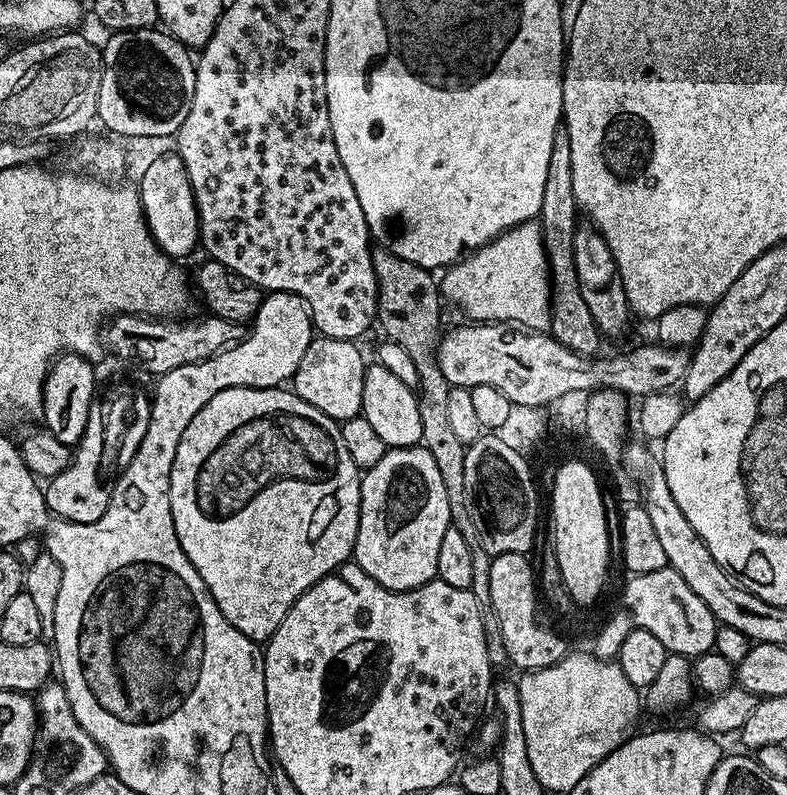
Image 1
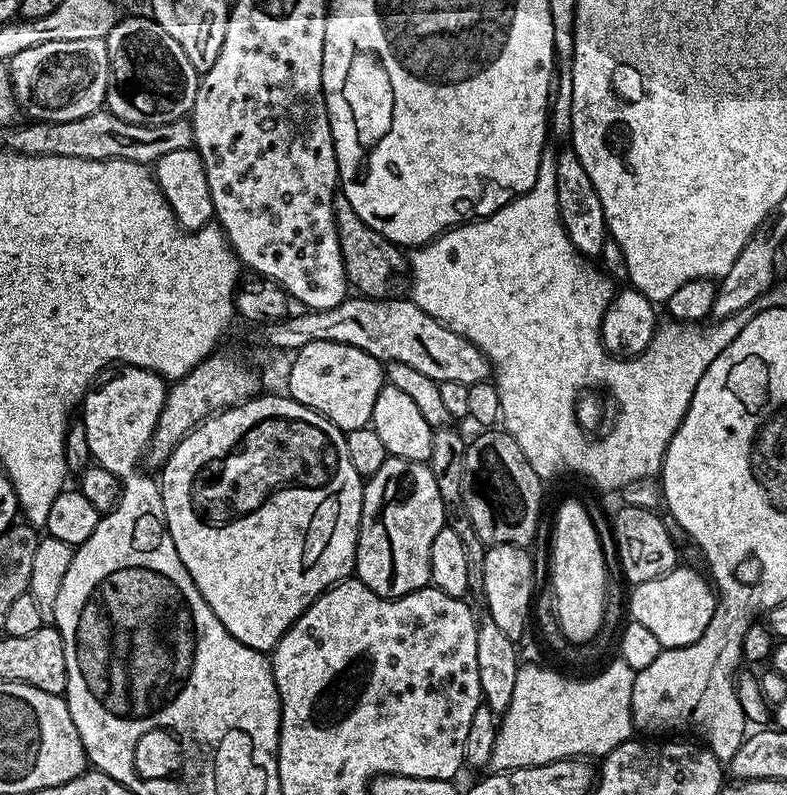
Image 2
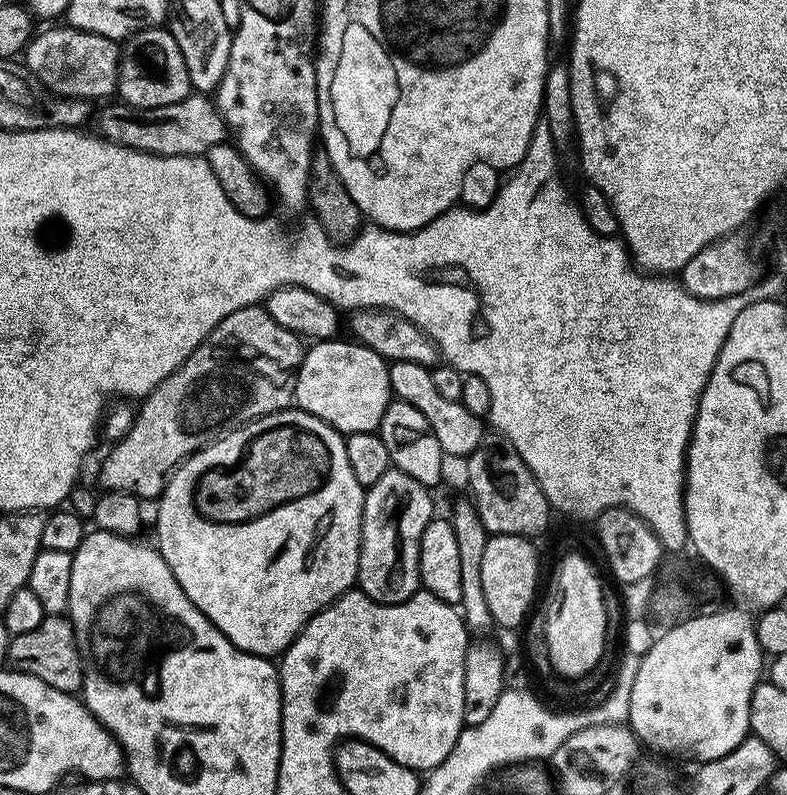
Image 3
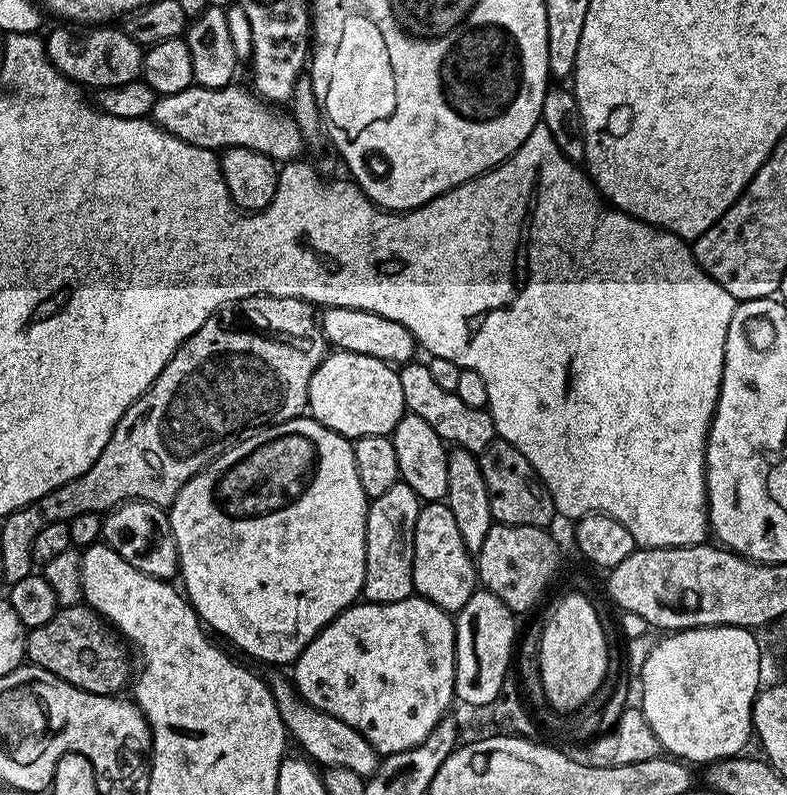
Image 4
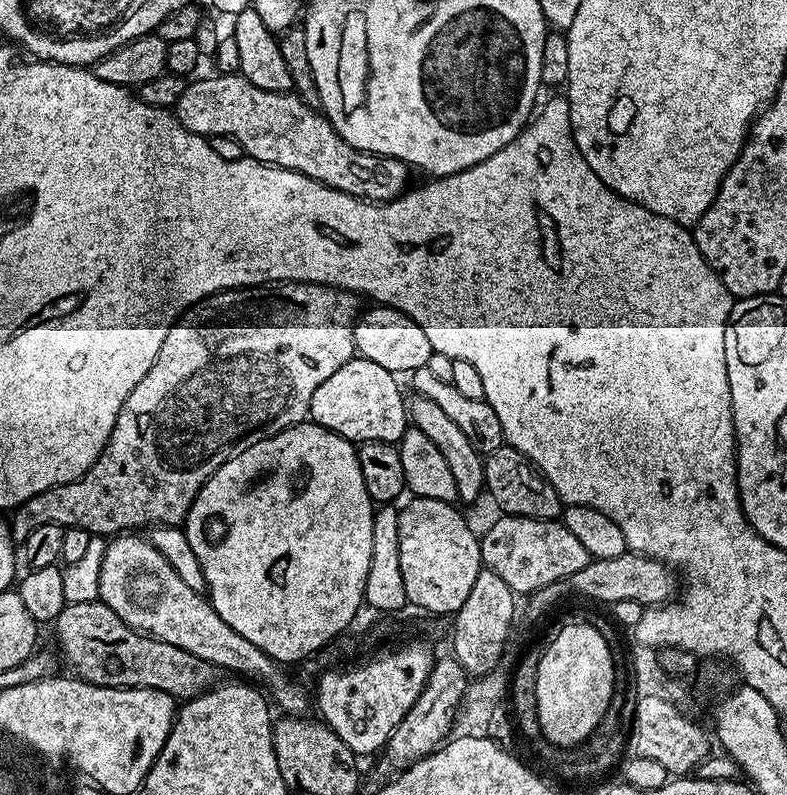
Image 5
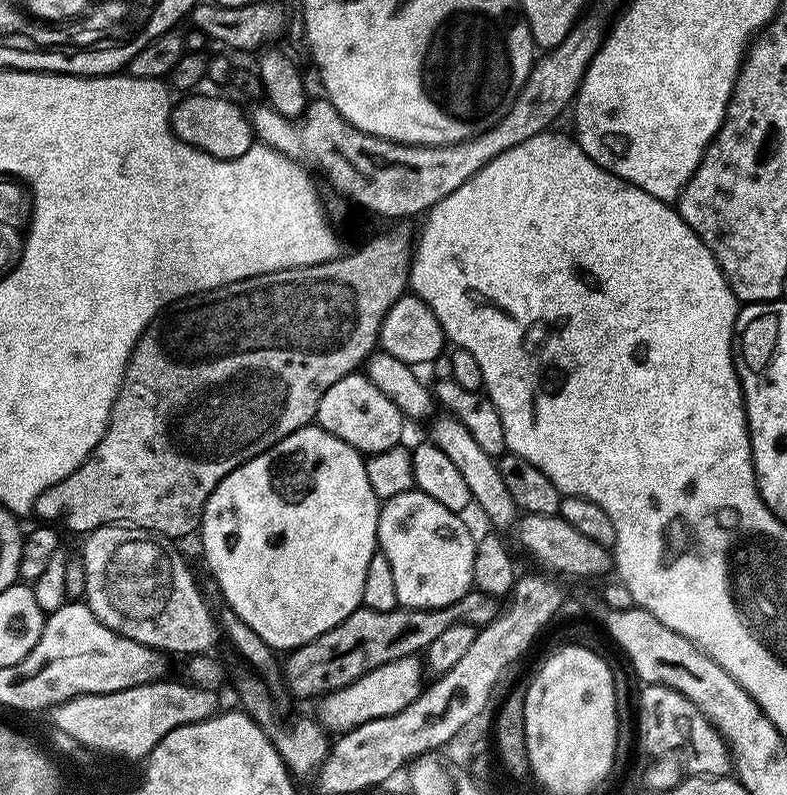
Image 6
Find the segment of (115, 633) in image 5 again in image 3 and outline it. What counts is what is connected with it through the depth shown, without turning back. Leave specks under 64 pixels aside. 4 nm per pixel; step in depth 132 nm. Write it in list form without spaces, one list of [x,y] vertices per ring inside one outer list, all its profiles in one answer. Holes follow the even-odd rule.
[[[64,614],[45,615],[42,626],[11,637],[8,642],[7,663],[15,671],[25,672],[54,686],[54,690],[76,694],[84,687],[84,664],[80,660],[72,622]]]

